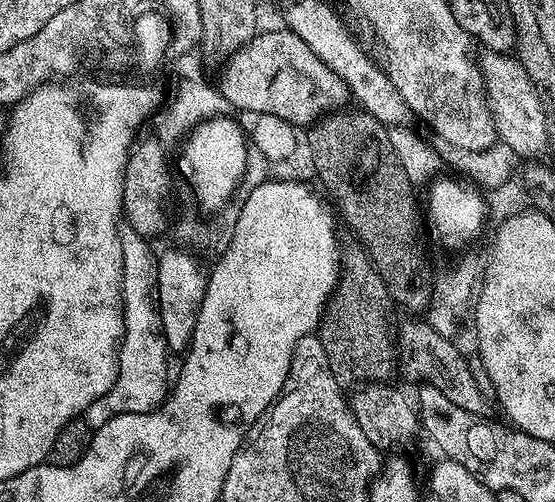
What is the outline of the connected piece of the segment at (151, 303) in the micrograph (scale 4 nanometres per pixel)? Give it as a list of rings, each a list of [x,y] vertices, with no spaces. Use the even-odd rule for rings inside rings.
[[[125,220],[119,222],[120,242],[122,243],[122,267],[124,268],[124,278],[122,279],[122,295],[124,296],[124,335],[120,339],[120,355],[116,359],[116,378],[106,391],[90,407],[84,410],[82,417],[87,421],[88,426],[94,431],[110,423],[118,415],[130,415],[131,413],[148,413],[152,409],[158,408],[164,398],[170,392],[170,377],[168,381],[168,357],[170,350],[164,341],[164,332],[160,322],[160,310],[156,303],[156,280],[158,279],[158,253],[152,250],[153,242],[147,237],[138,235],[134,227]]]

